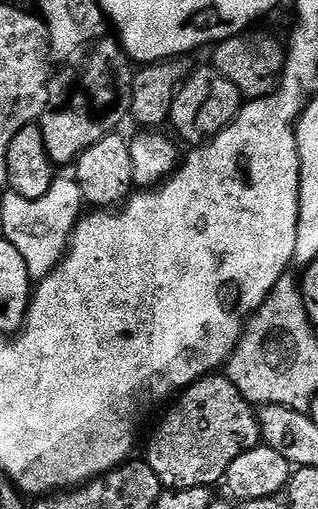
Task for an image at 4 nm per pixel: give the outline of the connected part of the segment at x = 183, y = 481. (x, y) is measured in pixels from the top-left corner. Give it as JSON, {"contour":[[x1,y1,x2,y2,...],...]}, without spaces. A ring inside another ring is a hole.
{"contour":[[228,376,202,377,189,388,182,389,169,407,165,418,158,423,157,430,150,435,149,446,143,454,145,464,151,467,151,471,155,471,159,483,165,489,216,486,216,481,217,484,224,482,227,467,231,467,231,463,237,456,246,449,257,448,261,441,261,422,258,410,250,405,249,400,241,394,239,387,235,387,235,383,229,381]]}

